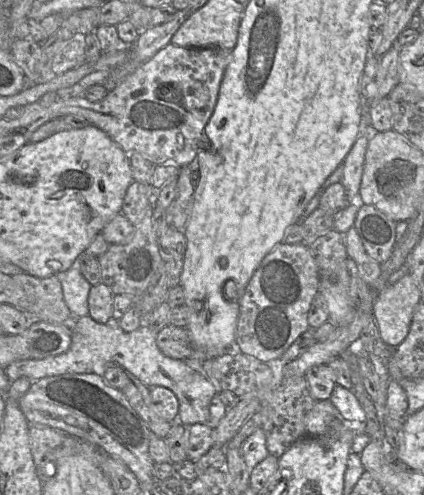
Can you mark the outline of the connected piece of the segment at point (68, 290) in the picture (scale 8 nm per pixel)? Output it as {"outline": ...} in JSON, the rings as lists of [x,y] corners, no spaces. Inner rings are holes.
{"outline":[[[78,260],[70,269],[58,274],[64,301],[75,317],[89,315],[88,296],[92,285],[80,272]]]}

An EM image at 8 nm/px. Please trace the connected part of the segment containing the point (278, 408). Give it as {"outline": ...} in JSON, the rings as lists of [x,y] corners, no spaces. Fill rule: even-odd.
{"outline":[[[233,347],[232,350],[206,359],[202,363],[202,373],[216,387],[216,393],[229,390],[239,398],[260,400],[265,408],[265,422],[262,429],[267,436],[267,447],[269,452],[277,458],[285,454],[295,443],[307,437],[305,436],[305,417],[316,402],[310,394],[305,376],[284,379],[283,367],[287,362],[280,358],[263,362]]]}

